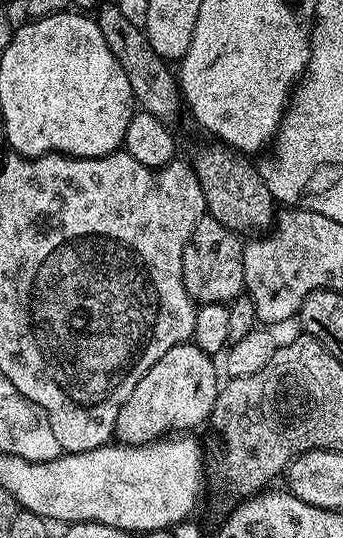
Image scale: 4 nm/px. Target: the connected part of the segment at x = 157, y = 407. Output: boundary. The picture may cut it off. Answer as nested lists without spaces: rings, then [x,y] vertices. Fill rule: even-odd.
[[[191,340],[169,348],[169,352],[165,352],[165,356],[141,376],[141,384],[133,388],[133,396],[125,400],[125,408],[121,408],[115,425],[115,438],[124,446],[141,446],[146,442],[158,442],[176,432],[194,431],[191,430],[194,426],[206,423],[221,389],[215,362],[212,355]]]

